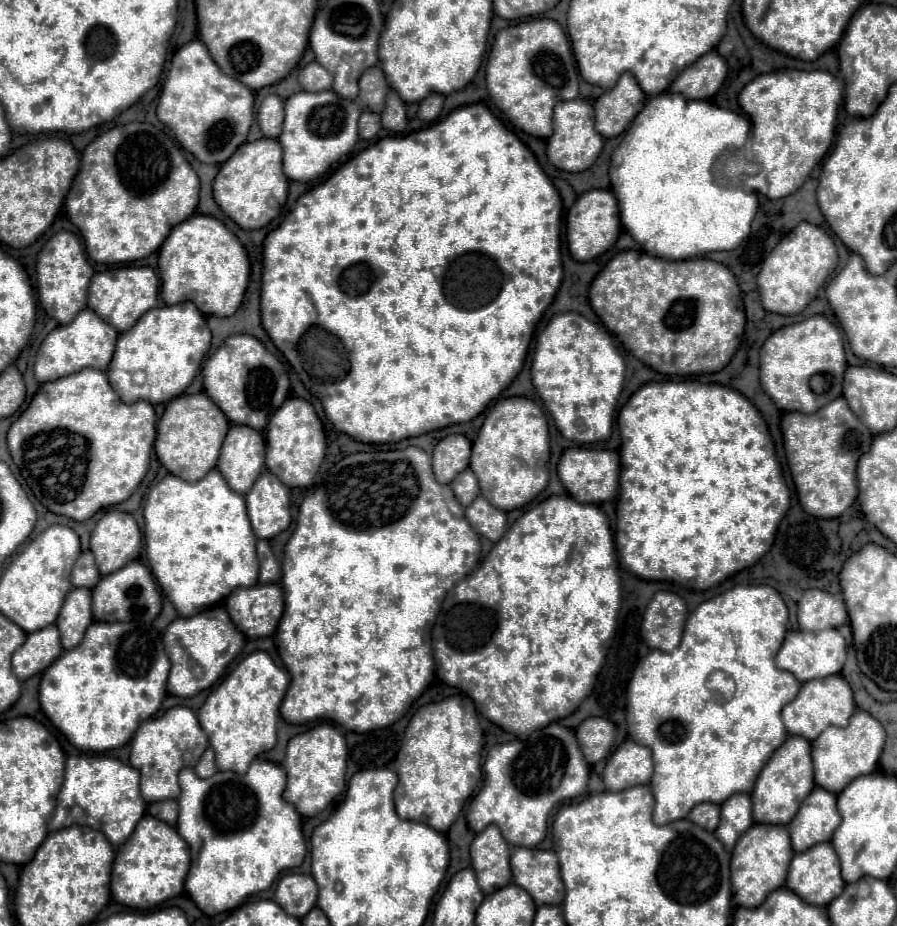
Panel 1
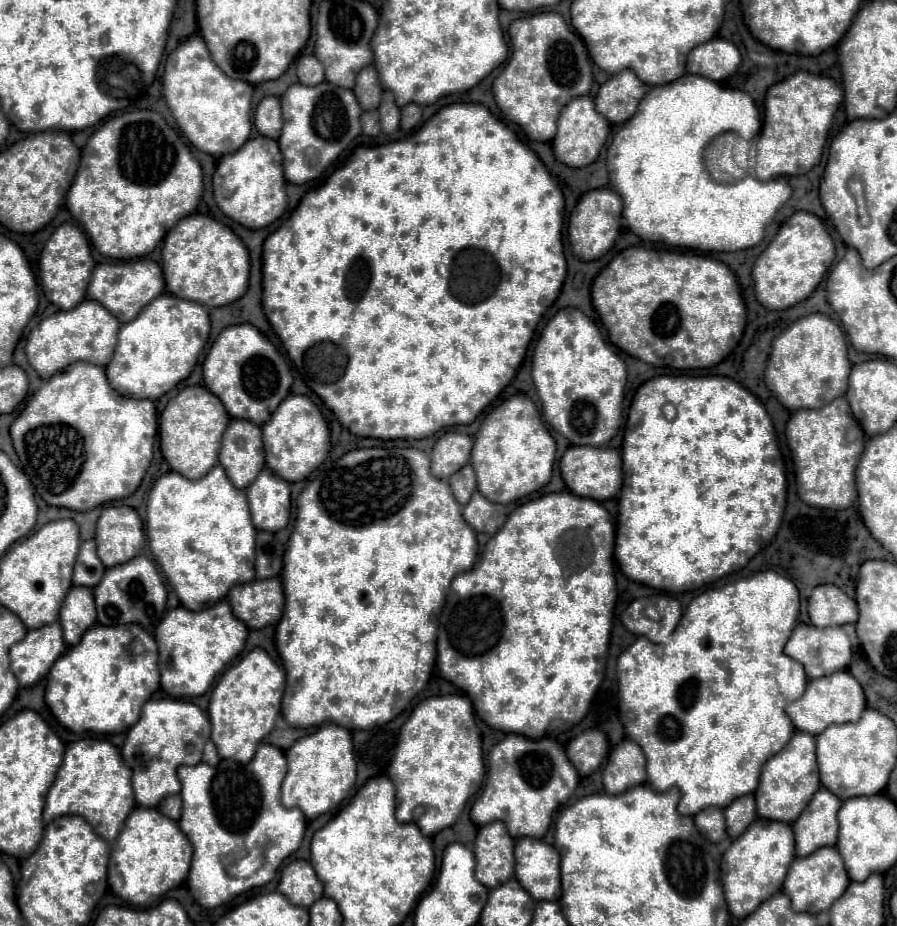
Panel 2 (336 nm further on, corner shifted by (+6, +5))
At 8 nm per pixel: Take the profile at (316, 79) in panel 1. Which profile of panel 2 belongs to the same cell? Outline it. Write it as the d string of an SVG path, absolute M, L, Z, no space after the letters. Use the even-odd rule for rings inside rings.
M301 56L297 60L297 78L305 86L317 86L325 80L323 66L315 56Z

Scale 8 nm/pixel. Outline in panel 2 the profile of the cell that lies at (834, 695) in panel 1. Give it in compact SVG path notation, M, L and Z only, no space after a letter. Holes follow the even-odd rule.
M841 670L825 678L809 680L805 694L799 700L787 704L785 710L797 730L817 736L821 734L821 730L825 730L831 724L857 722L857 718L861 718L861 712L865 710L865 694L859 682L847 670Z

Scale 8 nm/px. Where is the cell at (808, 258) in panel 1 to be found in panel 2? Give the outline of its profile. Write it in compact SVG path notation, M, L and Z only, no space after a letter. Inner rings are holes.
M795 212L755 260L753 284L755 296L767 310L785 310L811 296L835 258L835 246L823 222L809 212Z

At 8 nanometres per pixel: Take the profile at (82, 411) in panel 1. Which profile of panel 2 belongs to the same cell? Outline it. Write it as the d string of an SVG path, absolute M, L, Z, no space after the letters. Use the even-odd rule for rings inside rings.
M73 362L63 372L55 374L49 380L45 380L43 386L29 398L29 402L25 404L25 408L21 410L21 414L17 416L17 420L11 424L11 440L13 440L15 452L19 456L23 472L29 476L33 488L51 506L61 506L61 508L69 508L69 510L81 510L81 512L97 508L97 506L101 506L105 502L111 502L111 500L127 498L127 496L131 496L139 488L139 484L141 484L141 480L145 476L145 470L149 468L149 462L153 458L155 436L157 436L157 412L155 412L155 404L151 400L135 400L135 398L125 398L125 396L117 394L109 386L105 370L101 366L95 366L95 364L89 364L89 362Z

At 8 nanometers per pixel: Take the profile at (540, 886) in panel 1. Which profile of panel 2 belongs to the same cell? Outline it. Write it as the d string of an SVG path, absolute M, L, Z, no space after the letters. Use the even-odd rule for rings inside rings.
M535 838L515 842L515 878L535 900L559 900L559 852Z

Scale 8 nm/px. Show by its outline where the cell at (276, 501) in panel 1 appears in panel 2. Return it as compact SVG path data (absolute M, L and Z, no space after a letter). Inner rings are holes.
M263 468L255 482L245 490L253 526L265 532L277 532L289 524L291 492L289 482L277 478L273 470Z

